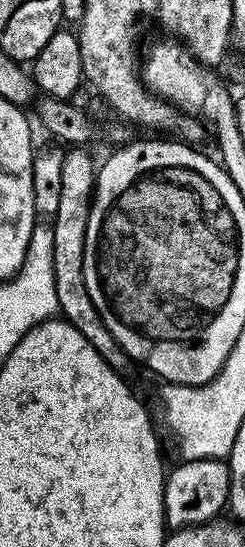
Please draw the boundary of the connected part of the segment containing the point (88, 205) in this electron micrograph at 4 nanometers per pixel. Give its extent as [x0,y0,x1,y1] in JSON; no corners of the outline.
[51,148,130,372]

